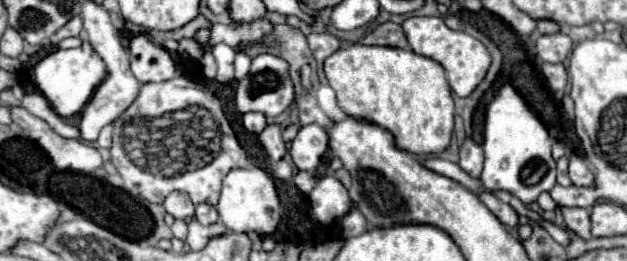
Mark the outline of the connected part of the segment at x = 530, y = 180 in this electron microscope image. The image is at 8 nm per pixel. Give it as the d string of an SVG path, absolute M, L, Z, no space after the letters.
M503 85L487 105L485 113L483 187L487 191L509 191L523 203L537 201L539 193L551 191L555 185L555 159L551 157L551 145L553 139L549 137L545 123L511 85Z

